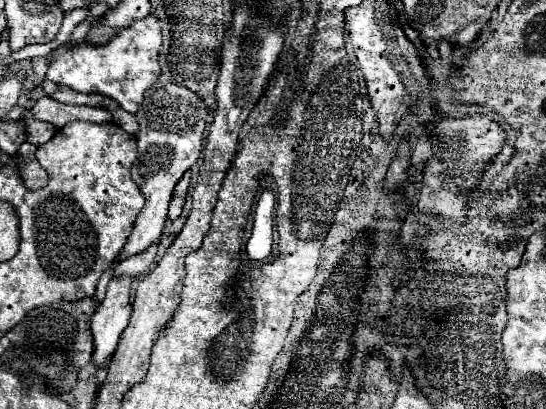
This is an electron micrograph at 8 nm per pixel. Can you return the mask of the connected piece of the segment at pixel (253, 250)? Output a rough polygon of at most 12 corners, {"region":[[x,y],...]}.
{"region":[[272,191],[256,203],[254,231],[246,255],[254,261],[272,255]]}

